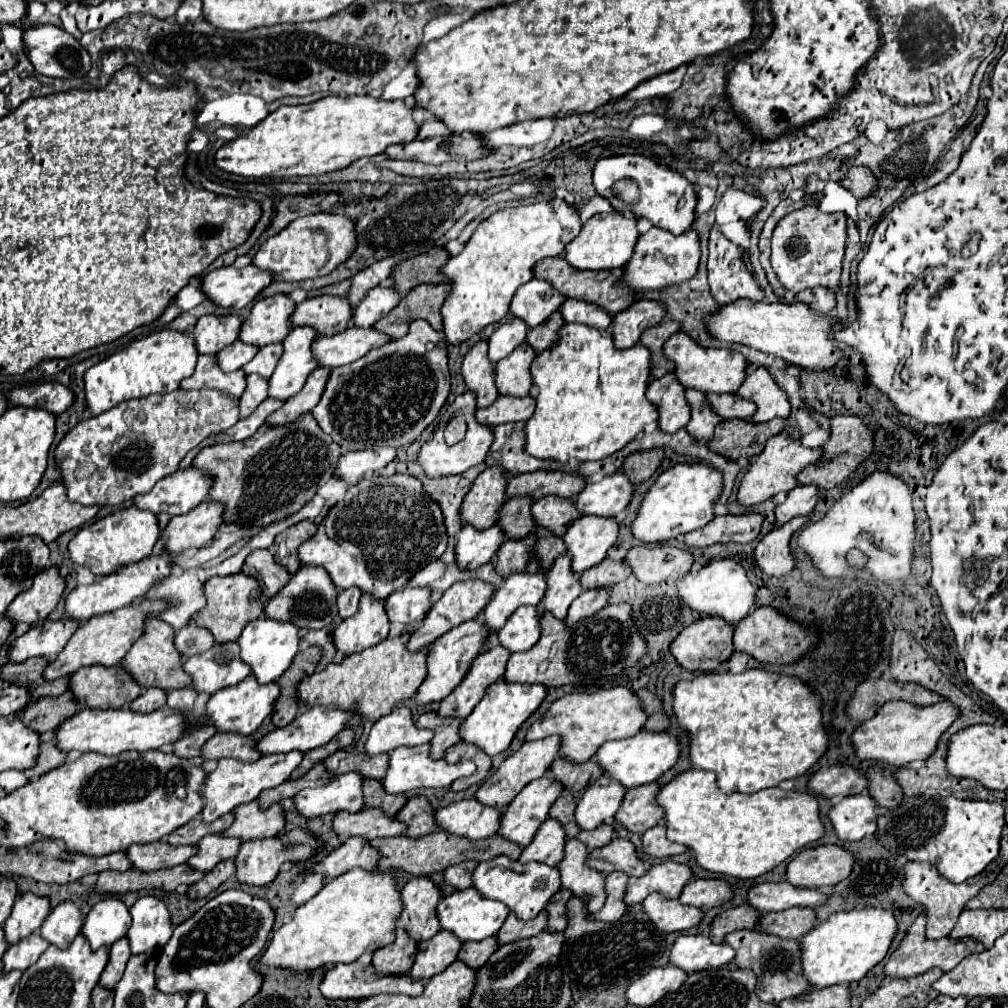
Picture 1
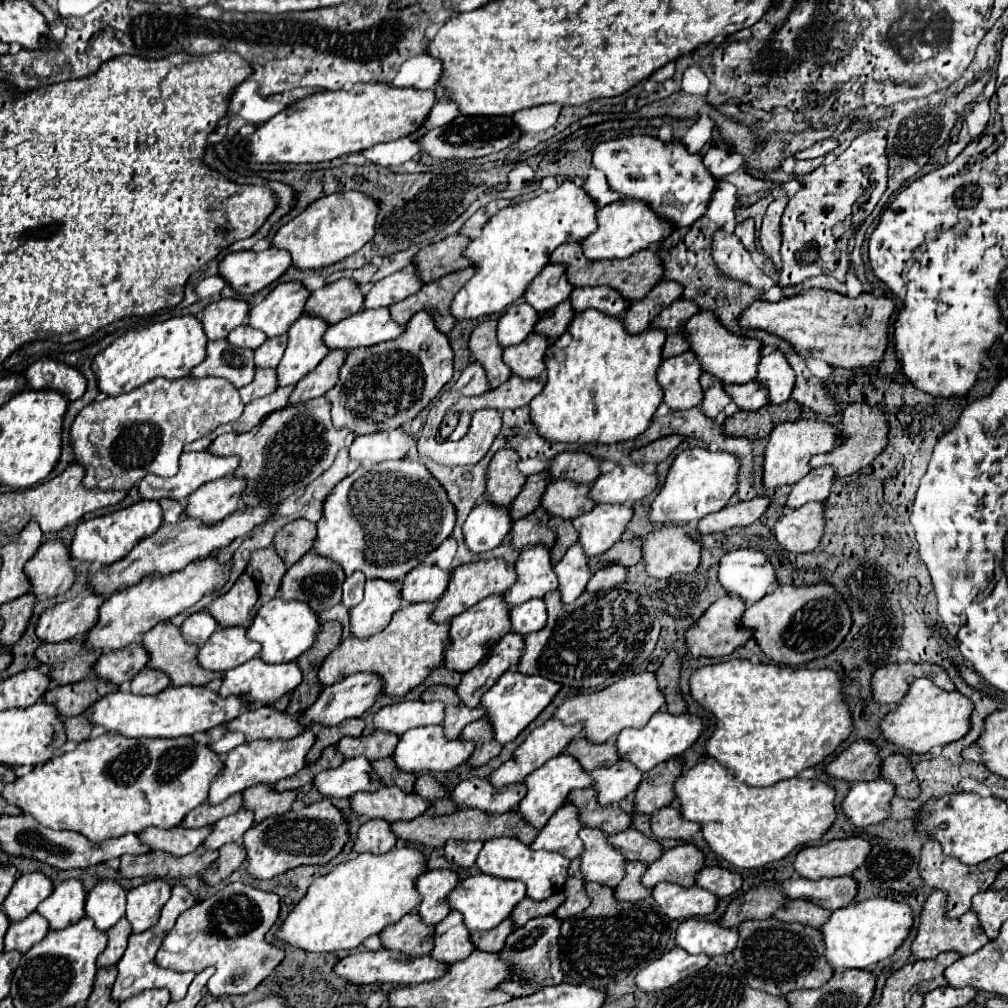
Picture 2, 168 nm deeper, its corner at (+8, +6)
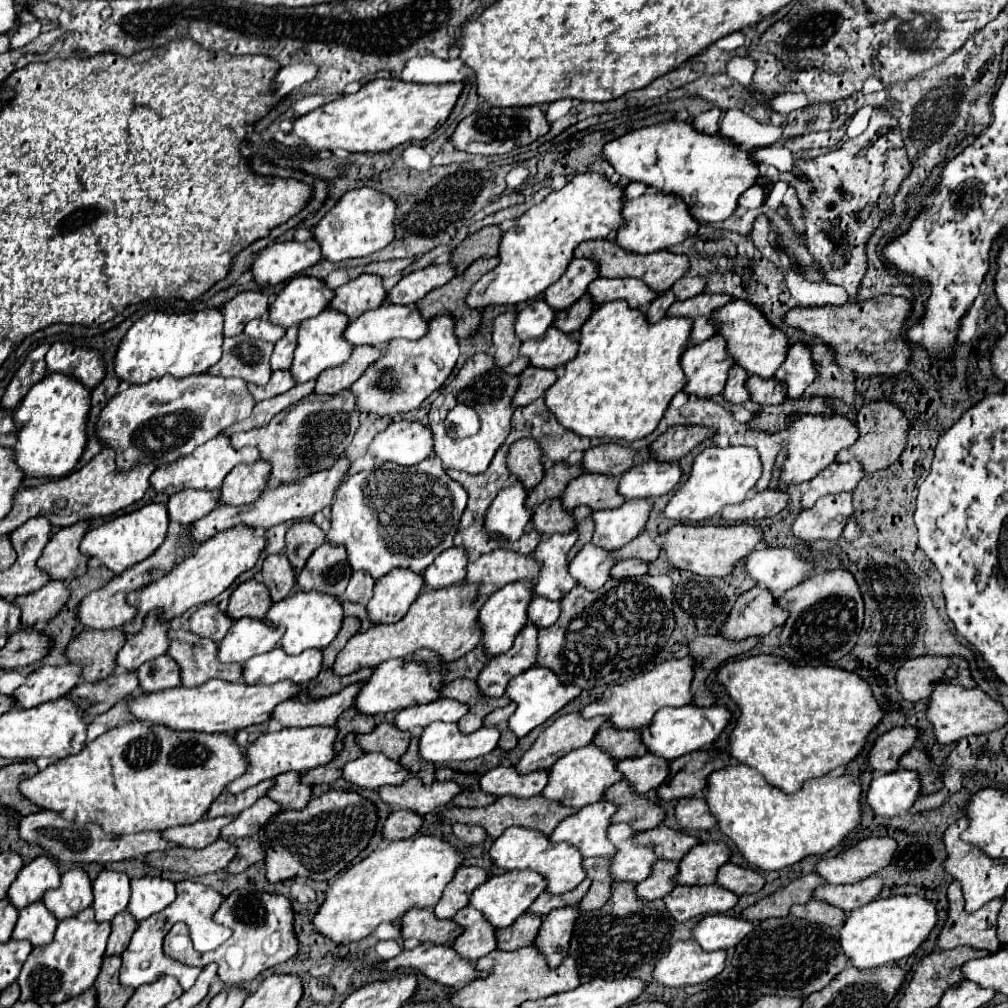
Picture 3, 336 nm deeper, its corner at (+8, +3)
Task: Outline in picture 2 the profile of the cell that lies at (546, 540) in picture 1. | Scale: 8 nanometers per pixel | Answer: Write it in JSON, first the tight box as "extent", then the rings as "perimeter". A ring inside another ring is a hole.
{"extent":[548,517,578,563],"perimeter":[[[552,517],[552,519],[548,521],[548,525],[550,525],[550,529],[556,533],[556,543],[554,543],[554,547],[550,549],[550,559],[552,559],[552,563],[558,563],[560,557],[566,553],[566,549],[578,541],[578,533],[574,531],[572,523],[566,521],[566,519]]]}

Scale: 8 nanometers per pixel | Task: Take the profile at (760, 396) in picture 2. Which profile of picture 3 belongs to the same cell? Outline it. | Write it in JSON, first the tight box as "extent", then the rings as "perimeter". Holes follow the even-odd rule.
{"extent":[746,376,786,406],"perimeter":[[[750,376],[746,382],[746,388],[752,392],[752,400],[762,406],[780,404],[786,398],[786,386],[782,386],[782,382],[774,378]]]}

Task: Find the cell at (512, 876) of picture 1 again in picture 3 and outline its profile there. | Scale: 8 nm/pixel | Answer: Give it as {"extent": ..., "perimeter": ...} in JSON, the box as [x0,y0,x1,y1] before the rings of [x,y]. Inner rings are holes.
{"extent":[490,826,586,894],"perimeter":[[[510,826],[504,830],[502,836],[498,836],[490,848],[490,856],[496,866],[506,868],[506,870],[522,870],[522,868],[532,868],[538,870],[540,874],[546,876],[548,880],[548,892],[554,894],[564,894],[574,890],[584,878],[586,872],[582,868],[582,854],[578,848],[574,848],[570,842],[552,842],[548,836],[534,828],[522,828],[522,826]]]}

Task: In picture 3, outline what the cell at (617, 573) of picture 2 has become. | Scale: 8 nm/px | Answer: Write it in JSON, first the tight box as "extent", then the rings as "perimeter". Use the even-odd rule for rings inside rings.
{"extent":[612,558,648,578],"perimeter":[[[630,558],[630,560],[620,560],[612,568],[612,578],[624,578],[624,576],[644,576],[648,574],[648,562]]]}

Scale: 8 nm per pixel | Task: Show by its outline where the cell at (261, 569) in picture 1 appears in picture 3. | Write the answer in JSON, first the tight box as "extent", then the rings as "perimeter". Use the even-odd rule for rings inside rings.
{"extent":[262,554,296,602],"perimeter":[[[274,554],[274,556],[268,556],[264,560],[262,578],[264,578],[264,584],[268,586],[274,602],[284,600],[290,594],[290,590],[294,588],[294,582],[296,582],[294,568],[284,554]]]}

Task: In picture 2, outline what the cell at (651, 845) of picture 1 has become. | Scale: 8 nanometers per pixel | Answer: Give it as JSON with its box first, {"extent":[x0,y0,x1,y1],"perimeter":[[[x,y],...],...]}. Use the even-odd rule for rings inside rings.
{"extent":[650,807,700,841],"perimeter":[[[662,807],[660,811],[656,811],[652,815],[650,827],[652,827],[654,839],[658,839],[658,841],[662,841],[662,839],[684,839],[686,841],[700,829],[698,823],[684,821],[680,817],[678,809],[674,809],[674,807]]]}

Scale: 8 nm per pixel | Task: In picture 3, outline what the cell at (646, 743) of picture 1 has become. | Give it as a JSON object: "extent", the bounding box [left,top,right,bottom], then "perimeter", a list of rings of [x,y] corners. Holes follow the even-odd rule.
{"extent":[642,704,732,760],"perimeter":[[[690,704],[682,708],[662,708],[656,712],[652,724],[642,728],[642,740],[648,746],[650,754],[662,756],[666,760],[676,760],[694,750],[710,748],[718,740],[718,736],[724,732],[730,718],[732,718],[732,712],[726,706],[700,708]]]}

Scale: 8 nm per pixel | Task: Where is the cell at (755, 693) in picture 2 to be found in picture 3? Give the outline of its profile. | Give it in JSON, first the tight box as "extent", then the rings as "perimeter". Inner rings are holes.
{"extent":[718,654,884,792],"perimeter":[[[758,654],[728,662],[718,670],[718,682],[728,688],[740,706],[740,718],[730,734],[728,754],[756,768],[770,784],[784,792],[798,792],[806,780],[826,776],[834,768],[852,762],[864,750],[868,734],[884,716],[870,684],[856,672],[834,666],[796,666],[780,656]]]}

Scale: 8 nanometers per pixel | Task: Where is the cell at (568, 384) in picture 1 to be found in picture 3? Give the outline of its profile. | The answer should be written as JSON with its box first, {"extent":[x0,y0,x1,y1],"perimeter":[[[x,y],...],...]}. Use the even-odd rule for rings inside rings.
{"extent":[546,300,692,440],"perimeter":[[[614,300],[598,306],[588,322],[580,328],[580,350],[572,358],[558,382],[546,392],[546,406],[554,412],[558,422],[588,438],[618,438],[618,440],[640,440],[656,430],[660,418],[664,416],[670,400],[686,384],[686,376],[680,366],[680,358],[690,344],[692,332],[690,318],[664,318],[650,324],[646,314],[630,308],[624,300]]]}

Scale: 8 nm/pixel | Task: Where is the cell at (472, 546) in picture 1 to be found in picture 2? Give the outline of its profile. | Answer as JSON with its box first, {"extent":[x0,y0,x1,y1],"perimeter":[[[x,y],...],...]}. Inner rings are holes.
{"extent":[462,501,510,553],"perimeter":[[[484,501],[470,511],[462,525],[462,533],[472,553],[484,553],[498,547],[510,533],[510,527],[510,513],[502,507],[494,507]]]}

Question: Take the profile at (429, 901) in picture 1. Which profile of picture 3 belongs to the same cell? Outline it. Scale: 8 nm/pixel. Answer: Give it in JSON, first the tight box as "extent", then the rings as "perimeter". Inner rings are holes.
{"extent":[436,866,488,918],"perimeter":[[[462,866],[454,880],[446,886],[440,902],[436,904],[436,916],[438,918],[452,918],[460,908],[468,906],[470,902],[470,892],[484,884],[488,880],[488,872],[476,866]]]}

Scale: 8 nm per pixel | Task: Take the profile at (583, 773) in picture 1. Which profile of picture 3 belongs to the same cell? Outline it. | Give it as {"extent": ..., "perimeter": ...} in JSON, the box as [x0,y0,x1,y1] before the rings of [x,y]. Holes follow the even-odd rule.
{"extent":[594,726,646,760],"perimeter":[[[602,726],[598,736],[594,738],[594,744],[602,746],[616,760],[626,760],[646,754],[646,744],[642,744],[640,730],[620,730],[614,726]]]}

